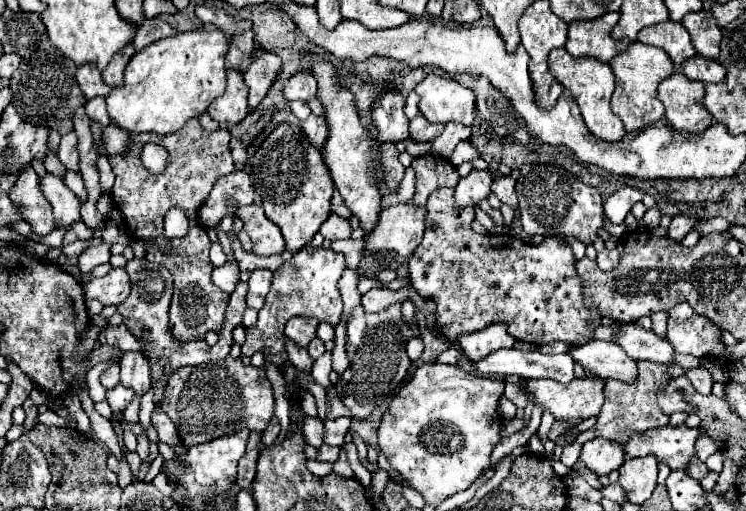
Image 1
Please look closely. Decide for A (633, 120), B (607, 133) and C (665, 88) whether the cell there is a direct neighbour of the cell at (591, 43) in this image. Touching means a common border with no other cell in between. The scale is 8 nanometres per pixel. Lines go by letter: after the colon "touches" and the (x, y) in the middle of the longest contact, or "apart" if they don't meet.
A: touches (620, 53)
B: touches (584, 57)
C: apart

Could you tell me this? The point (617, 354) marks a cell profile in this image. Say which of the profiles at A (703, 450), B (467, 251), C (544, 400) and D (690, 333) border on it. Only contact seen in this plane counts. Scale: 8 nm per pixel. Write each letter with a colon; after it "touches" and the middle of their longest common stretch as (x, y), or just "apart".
A: apart
B: touches (580, 344)
C: touches (598, 377)
D: apart

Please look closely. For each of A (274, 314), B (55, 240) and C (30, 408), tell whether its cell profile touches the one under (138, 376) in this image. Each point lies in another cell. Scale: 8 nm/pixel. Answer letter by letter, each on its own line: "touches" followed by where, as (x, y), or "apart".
A: apart
B: apart
C: apart

